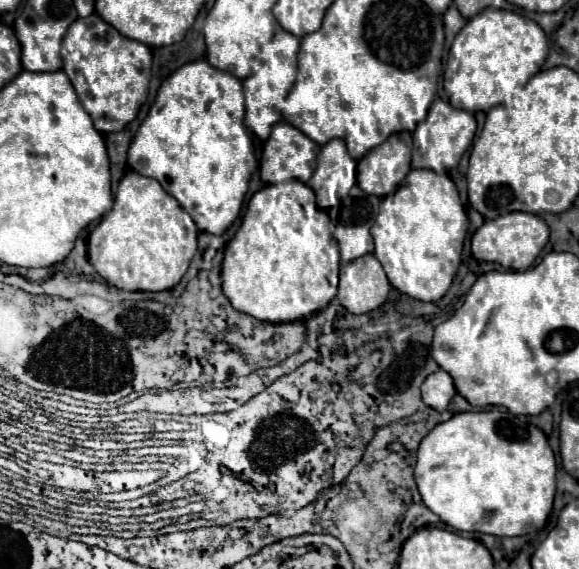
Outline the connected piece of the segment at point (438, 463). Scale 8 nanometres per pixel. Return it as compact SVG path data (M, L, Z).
M507 409L457 413L433 427L417 451L415 481L423 503L457 531L517 537L539 531L553 507L555 455L541 429Z

